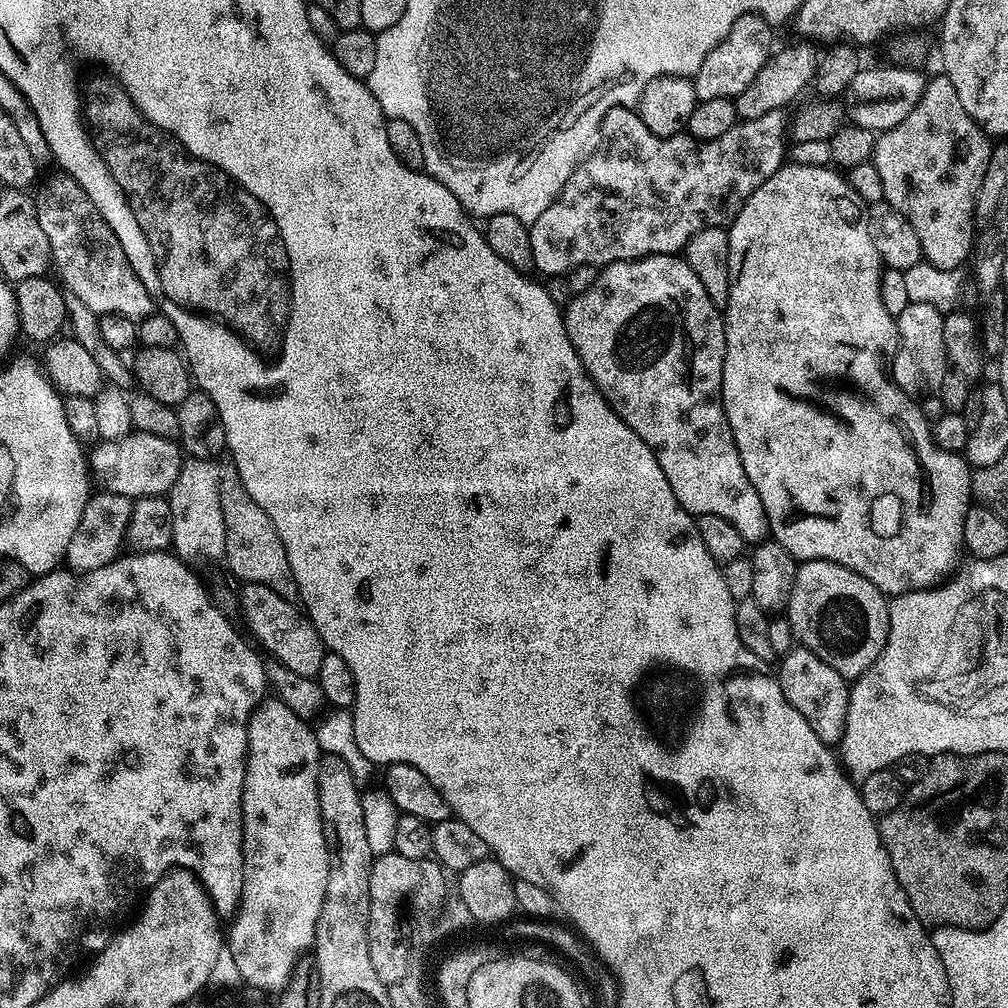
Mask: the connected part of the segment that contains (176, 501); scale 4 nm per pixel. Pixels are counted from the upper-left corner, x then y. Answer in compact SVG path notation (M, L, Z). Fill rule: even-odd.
M185 459L174 486L166 493L170 514L174 514L174 538L171 551L185 564L212 564L224 560L226 550L226 522L222 518L220 497L221 465L213 460Z

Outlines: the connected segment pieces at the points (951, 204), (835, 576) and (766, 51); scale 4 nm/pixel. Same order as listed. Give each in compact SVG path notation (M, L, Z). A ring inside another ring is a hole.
M937 74L933 80L931 77L927 81L918 106L902 122L898 122L898 126L876 137L876 150L871 163L875 164L882 178L884 203L898 210L898 214L902 214L902 218L914 226L924 260L938 266L938 270L964 268L973 255L974 241L978 236L974 202L978 186L982 186L982 174L986 174L993 147L990 137L976 125L970 114L966 114L966 106L962 106L958 90L954 90L950 78L943 74Z
M806 560L797 567L786 615L799 647L809 648L822 658L822 662L826 662L826 666L834 666L845 680L854 682L874 666L878 654L882 654L886 646L886 638L890 634L889 603L889 597L880 592L874 582L862 578L862 574L854 574L854 570L829 560Z
M744 16L732 27L732 32L710 54L706 62L696 71L694 83L696 86L696 99L701 100L730 100L735 101L737 96L754 82L756 75L762 71L774 55L772 48L773 25L761 16Z

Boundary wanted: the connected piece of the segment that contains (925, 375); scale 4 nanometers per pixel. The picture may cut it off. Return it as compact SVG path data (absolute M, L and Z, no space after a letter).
M926 302L910 303L902 314L896 317L896 329L898 330L898 350L892 360L892 381L913 398L923 398L939 393L942 382L948 373L948 359L946 358L946 337L942 335L942 322L945 313L939 312L934 306L926 306Z

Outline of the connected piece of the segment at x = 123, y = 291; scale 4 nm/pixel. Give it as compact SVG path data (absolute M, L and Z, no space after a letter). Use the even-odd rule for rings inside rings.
M59 175L50 177L44 185L41 183L34 192L38 223L46 238L50 238L52 264L59 283L100 316L122 314L139 322L152 315L152 295L142 286L138 274L134 274L122 242L118 242L102 214L98 214L94 202L86 198L86 190L72 176Z

